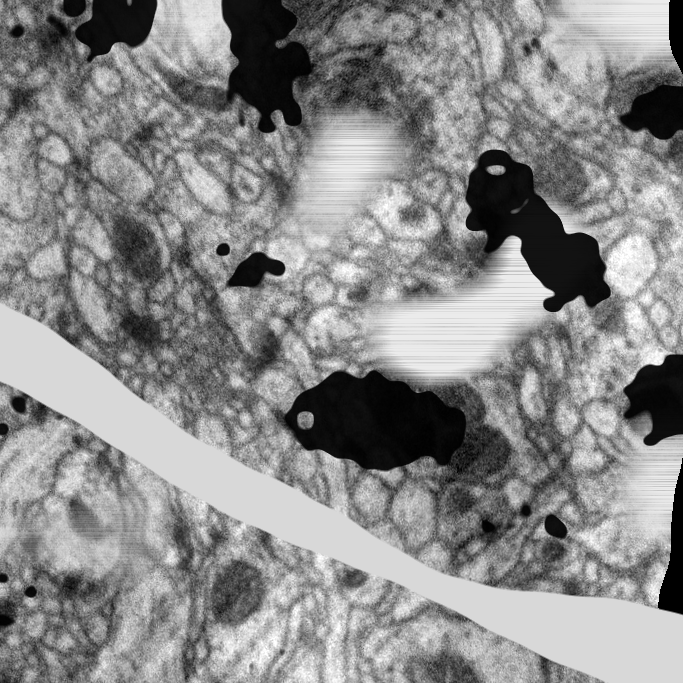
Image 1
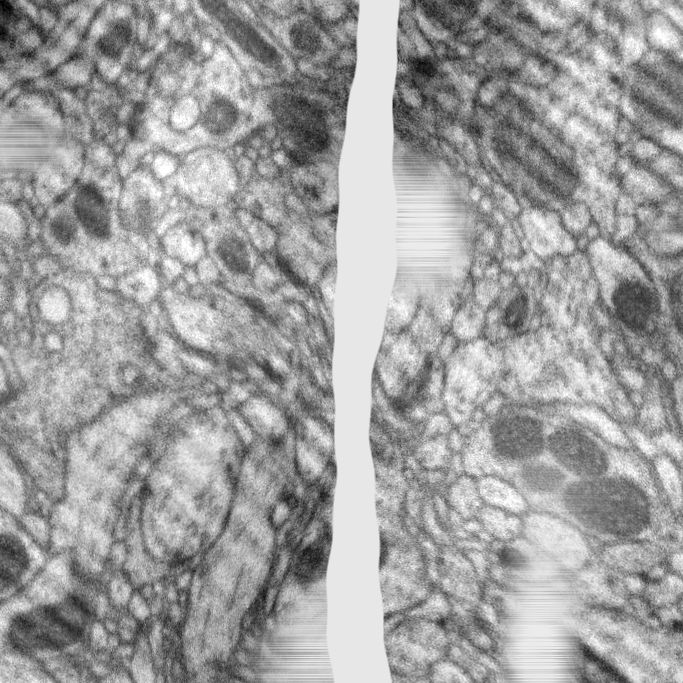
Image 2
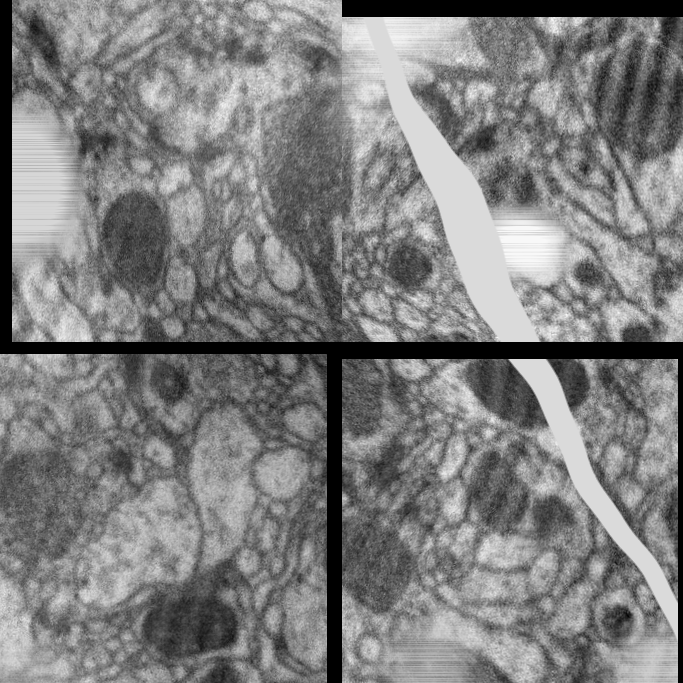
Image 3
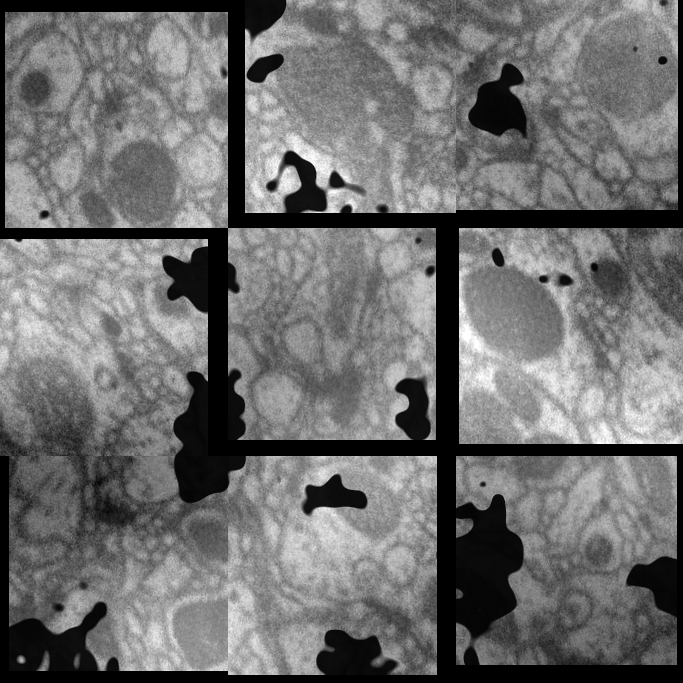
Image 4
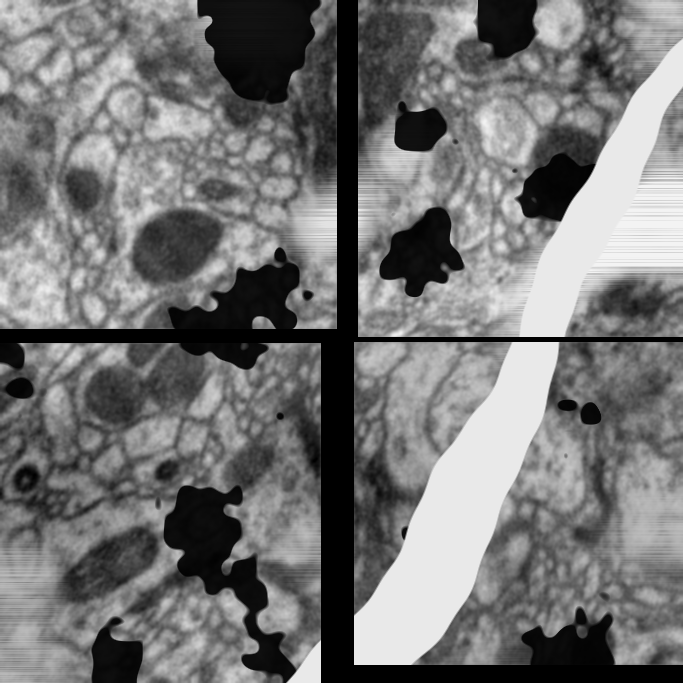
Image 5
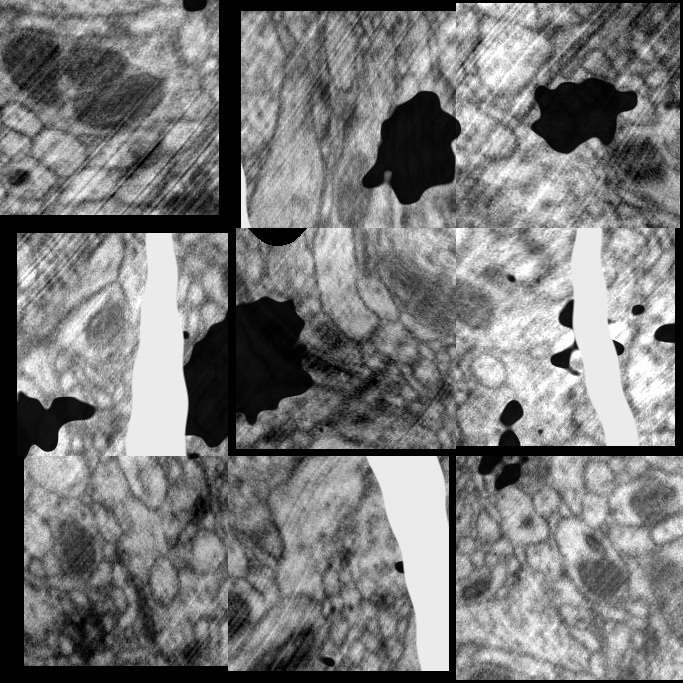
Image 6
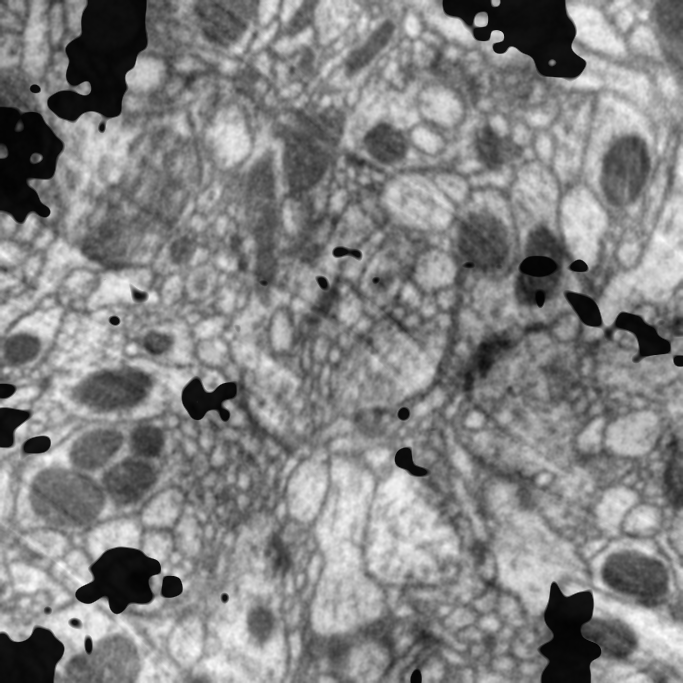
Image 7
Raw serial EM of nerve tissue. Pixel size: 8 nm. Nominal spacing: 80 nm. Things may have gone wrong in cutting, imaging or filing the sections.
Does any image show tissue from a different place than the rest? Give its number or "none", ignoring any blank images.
none

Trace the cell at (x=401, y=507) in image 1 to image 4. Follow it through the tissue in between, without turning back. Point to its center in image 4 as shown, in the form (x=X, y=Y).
(x=499, y=486)

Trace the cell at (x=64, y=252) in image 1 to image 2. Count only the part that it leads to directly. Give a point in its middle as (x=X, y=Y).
(x=143, y=283)

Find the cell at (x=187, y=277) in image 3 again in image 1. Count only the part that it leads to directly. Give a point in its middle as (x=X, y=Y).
(x=91, y=232)

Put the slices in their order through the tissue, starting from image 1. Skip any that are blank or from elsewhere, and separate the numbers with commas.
1, 6, 2, 7, 5, 4, 3

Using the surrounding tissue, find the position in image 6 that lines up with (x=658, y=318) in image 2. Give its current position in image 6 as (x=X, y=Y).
(x=628, y=594)

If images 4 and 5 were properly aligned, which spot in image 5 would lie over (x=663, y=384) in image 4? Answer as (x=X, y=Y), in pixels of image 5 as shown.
(x=29, y=297)

